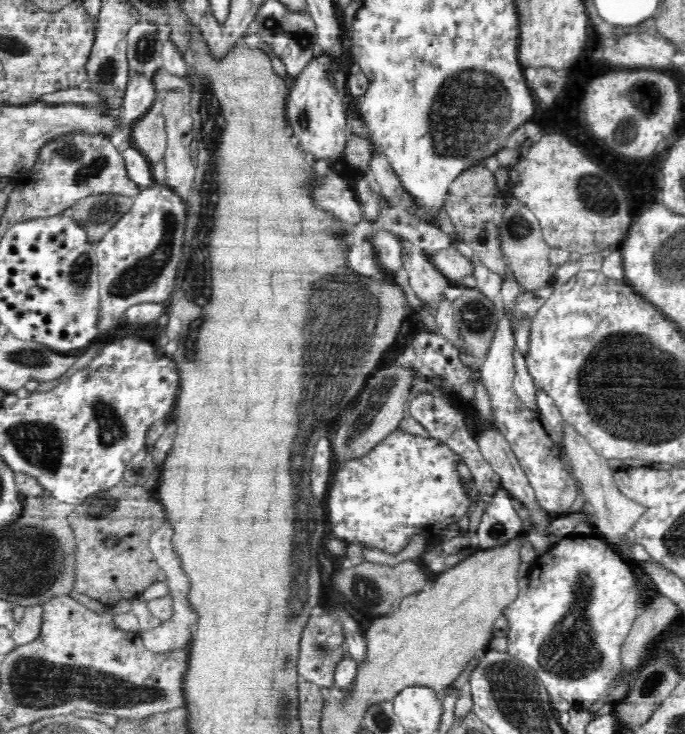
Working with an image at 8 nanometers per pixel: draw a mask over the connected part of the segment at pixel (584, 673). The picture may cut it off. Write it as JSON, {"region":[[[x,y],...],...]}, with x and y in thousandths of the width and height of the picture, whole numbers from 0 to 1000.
{"region":[[[870,729],[823,730],[774,766],[771,801],[733,831],[742,846],[742,888],[784,918],[801,950],[822,951],[838,967],[860,969],[870,954],[911,956],[920,951],[926,920],[908,909],[908,877],[934,835],[921,772],[902,751]]]}

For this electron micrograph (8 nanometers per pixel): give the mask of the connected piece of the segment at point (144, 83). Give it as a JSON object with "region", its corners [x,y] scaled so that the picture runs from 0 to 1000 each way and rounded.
{"region":[[[196,99],[188,105],[182,120],[181,153],[175,155],[178,161],[177,176],[190,183],[193,170],[219,147],[229,147],[225,140],[225,113],[223,109],[210,105],[207,99]]]}

